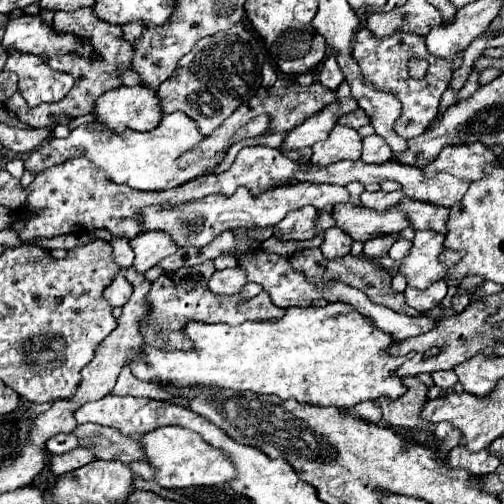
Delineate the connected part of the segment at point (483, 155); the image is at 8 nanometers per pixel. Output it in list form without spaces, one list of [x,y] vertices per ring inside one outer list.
[[[471,142],[471,146],[445,146],[435,162],[423,168],[423,174],[449,172],[465,182],[477,182],[483,176],[483,168],[495,160],[495,154],[479,142]]]

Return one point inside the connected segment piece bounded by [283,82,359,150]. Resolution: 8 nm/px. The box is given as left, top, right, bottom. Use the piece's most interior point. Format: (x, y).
(318, 127)

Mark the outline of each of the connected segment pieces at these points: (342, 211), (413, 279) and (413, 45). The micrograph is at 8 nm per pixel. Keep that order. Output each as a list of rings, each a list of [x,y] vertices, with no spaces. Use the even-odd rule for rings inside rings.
[[[343,204],[343,206],[335,206],[333,218],[335,218],[335,228],[343,230],[353,240],[361,240],[361,242],[367,242],[377,236],[401,232],[403,228],[411,226],[405,214],[397,206],[379,214],[365,206]]]
[[[433,230],[415,232],[411,254],[405,256],[397,268],[397,272],[407,276],[409,286],[429,288],[433,282],[447,278],[447,264],[441,262],[441,254],[445,250],[443,242],[445,236]]]
[[[361,26],[359,34],[355,34],[353,58],[359,64],[361,74],[363,74],[363,82],[367,82],[367,86],[395,94],[395,98],[399,98],[399,102],[403,104],[403,112],[395,122],[395,132],[397,134],[399,132],[423,134],[423,130],[427,130],[427,126],[433,122],[433,118],[439,110],[441,96],[449,86],[451,60],[435,58],[433,54],[429,54],[425,48],[425,36],[393,34],[391,38],[375,38],[365,26]],[[411,56],[419,56],[419,58],[425,58],[429,62],[429,70],[427,70],[425,78],[415,80],[409,76],[407,64],[409,64]]]

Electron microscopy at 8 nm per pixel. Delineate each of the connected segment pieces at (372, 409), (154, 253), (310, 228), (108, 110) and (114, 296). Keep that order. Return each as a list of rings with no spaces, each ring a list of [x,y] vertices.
[[[361,402],[359,406],[353,406],[347,410],[347,414],[357,414],[367,422],[379,424],[381,422],[381,414],[379,414],[379,406],[375,402]]]
[[[159,230],[139,234],[139,236],[131,238],[129,244],[131,244],[133,252],[135,252],[133,268],[139,274],[145,274],[149,268],[157,266],[157,262],[161,262],[163,258],[175,254],[175,250],[177,250],[171,236],[165,234],[165,232],[159,232]]]
[[[313,206],[291,210],[279,224],[275,224],[273,236],[281,240],[311,240],[315,236],[315,216],[317,210]]]
[[[119,86],[99,96],[95,110],[91,112],[97,124],[105,124],[111,132],[121,134],[123,130],[153,130],[161,120],[159,98],[145,86]]]
[[[121,268],[119,274],[111,280],[111,284],[105,288],[103,296],[105,296],[107,302],[115,308],[115,306],[123,306],[123,304],[131,298],[131,290],[133,290],[133,286],[127,282],[125,270]]]

